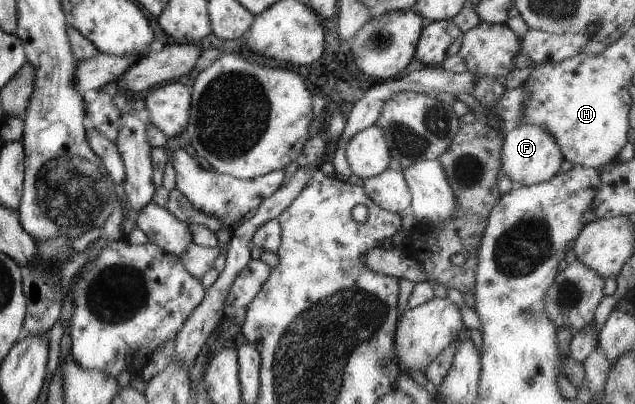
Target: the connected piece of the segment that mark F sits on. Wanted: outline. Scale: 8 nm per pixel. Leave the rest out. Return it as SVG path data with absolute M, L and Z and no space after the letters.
M518 123L517 127L507 129L500 147L500 170L505 173L514 186L531 185L544 182L559 173L560 164L564 161L564 155L554 142L554 137L544 131L544 127L532 125L532 123Z

